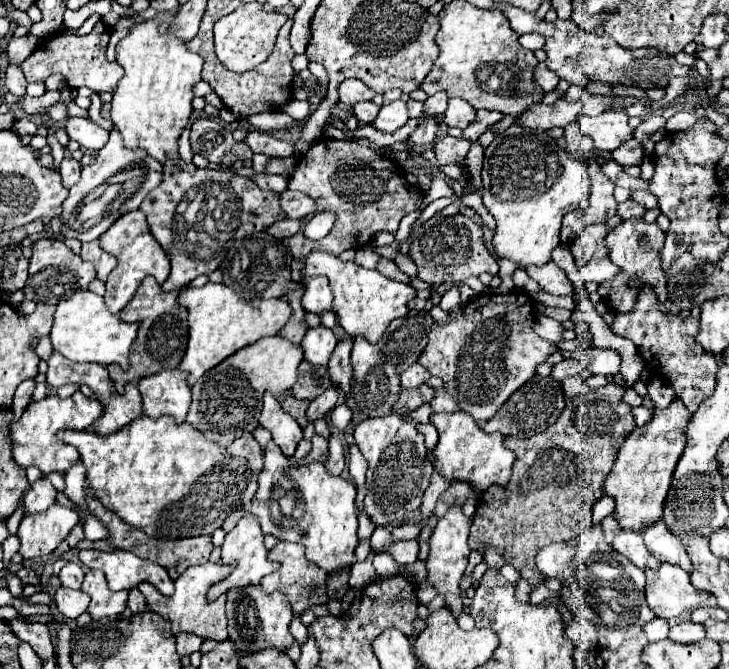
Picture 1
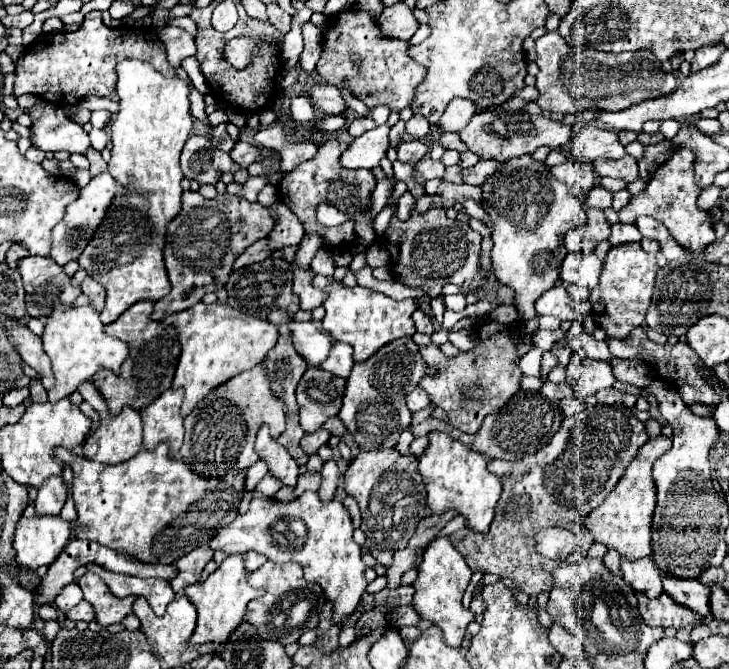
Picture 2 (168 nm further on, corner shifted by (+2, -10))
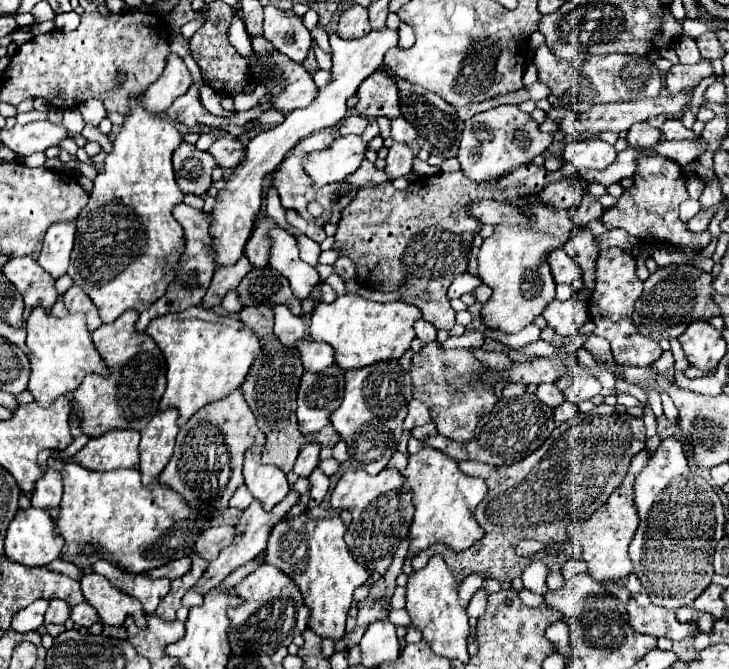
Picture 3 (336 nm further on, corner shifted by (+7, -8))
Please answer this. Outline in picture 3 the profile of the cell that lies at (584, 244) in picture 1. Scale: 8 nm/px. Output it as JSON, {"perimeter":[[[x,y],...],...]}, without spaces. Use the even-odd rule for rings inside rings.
{"perimeter":[[[557,248],[547,254],[547,264],[551,268],[555,284],[581,284],[581,272],[577,264],[563,252],[563,248]]]}

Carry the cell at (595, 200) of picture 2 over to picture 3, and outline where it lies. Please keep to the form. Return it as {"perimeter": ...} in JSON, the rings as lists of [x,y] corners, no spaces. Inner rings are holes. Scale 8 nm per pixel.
{"perimeter":[[[585,194],[583,200],[569,212],[571,220],[575,222],[575,226],[585,226],[591,220],[599,220],[601,214],[603,214],[603,206],[591,194]]]}

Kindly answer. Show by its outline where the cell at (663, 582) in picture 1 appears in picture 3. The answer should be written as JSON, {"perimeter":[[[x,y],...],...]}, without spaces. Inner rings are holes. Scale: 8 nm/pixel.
{"perimeter":[[[635,600],[627,602],[627,622],[637,634],[649,634],[653,638],[669,638],[673,642],[679,642],[687,636],[691,636],[697,628],[693,624],[679,624],[673,610],[659,608],[655,604],[649,604],[647,608],[641,608],[635,604]]]}

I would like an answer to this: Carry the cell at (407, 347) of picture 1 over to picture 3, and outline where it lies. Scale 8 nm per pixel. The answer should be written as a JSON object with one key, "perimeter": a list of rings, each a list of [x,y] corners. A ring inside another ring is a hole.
{"perimeter":[[[381,362],[381,364],[345,372],[345,378],[347,378],[345,398],[343,398],[343,404],[331,414],[331,424],[337,430],[337,434],[341,436],[341,440],[347,444],[347,452],[349,452],[353,468],[359,468],[359,470],[365,470],[365,472],[377,476],[387,466],[387,462],[391,460],[391,456],[397,450],[397,442],[401,440],[403,420],[407,416],[407,404],[413,398],[411,396],[411,388],[413,388],[411,376],[407,372],[403,372],[399,362]]]}

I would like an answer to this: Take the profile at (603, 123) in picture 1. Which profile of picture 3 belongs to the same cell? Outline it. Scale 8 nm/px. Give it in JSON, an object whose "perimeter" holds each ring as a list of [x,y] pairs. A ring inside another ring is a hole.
{"perimeter":[[[589,138],[589,140],[579,140],[569,144],[563,152],[563,162],[573,164],[577,170],[581,168],[605,170],[615,160],[615,156],[617,152],[611,144],[599,138]]]}

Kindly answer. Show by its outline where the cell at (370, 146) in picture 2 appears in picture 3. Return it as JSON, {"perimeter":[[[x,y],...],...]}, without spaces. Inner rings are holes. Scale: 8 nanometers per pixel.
{"perimeter":[[[339,136],[331,142],[329,148],[307,154],[303,168],[311,176],[313,188],[319,190],[325,184],[341,182],[353,174],[365,158],[365,150],[367,146],[363,144],[361,136]]]}

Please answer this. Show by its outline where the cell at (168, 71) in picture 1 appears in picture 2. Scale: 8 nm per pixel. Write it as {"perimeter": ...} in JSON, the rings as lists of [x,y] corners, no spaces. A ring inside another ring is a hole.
{"perimeter":[[[136,58],[118,62],[116,72],[120,110],[110,122],[112,158],[108,162],[108,172],[116,178],[116,182],[128,186],[132,194],[124,198],[118,196],[112,202],[120,206],[106,212],[104,222],[98,226],[94,238],[78,258],[78,264],[106,288],[106,306],[100,316],[104,324],[114,322],[138,300],[156,302],[170,292],[170,282],[162,260],[164,226],[180,212],[182,206],[180,152],[192,130],[188,98],[190,84],[186,78],[166,78],[150,62]],[[118,256],[134,258],[122,264],[122,258]]]}

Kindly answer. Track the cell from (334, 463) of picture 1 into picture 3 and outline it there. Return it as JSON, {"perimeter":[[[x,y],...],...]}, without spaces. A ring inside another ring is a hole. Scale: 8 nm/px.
{"perimeter":[[[315,468],[315,472],[309,476],[309,486],[309,508],[315,508],[323,502],[329,490],[329,478],[321,472],[321,468]]]}

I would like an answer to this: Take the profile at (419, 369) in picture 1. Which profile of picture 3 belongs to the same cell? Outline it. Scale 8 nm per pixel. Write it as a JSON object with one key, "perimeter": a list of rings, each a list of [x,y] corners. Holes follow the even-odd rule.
{"perimeter":[[[411,400],[411,402],[409,402],[409,414],[407,414],[407,418],[405,418],[403,430],[411,432],[415,426],[423,426],[423,424],[427,424],[427,420],[431,420],[427,406],[421,404],[419,400]]]}

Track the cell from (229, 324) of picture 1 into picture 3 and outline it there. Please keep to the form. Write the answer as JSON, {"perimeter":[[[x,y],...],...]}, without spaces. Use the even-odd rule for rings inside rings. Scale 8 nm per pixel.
{"perimeter":[[[201,306],[155,318],[147,326],[147,334],[155,340],[155,344],[159,344],[167,362],[167,390],[161,398],[159,410],[177,408],[179,426],[183,426],[205,404],[221,400],[237,390],[243,384],[253,360],[261,356],[259,336],[255,336],[239,318],[219,316]]]}

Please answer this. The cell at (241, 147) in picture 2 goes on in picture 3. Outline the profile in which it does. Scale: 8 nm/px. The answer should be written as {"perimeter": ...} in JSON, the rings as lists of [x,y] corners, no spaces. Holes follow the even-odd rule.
{"perimeter":[[[221,136],[213,142],[213,146],[207,150],[211,156],[215,156],[219,168],[235,168],[241,164],[245,156],[245,148],[237,138]]]}

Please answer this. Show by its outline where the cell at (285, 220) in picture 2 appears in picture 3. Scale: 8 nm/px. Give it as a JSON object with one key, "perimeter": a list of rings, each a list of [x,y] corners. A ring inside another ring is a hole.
{"perimeter":[[[263,218],[259,222],[259,226],[255,228],[255,232],[251,234],[247,246],[245,246],[245,256],[247,260],[251,260],[253,268],[263,268],[269,264],[269,248],[271,248],[271,240],[267,238],[267,230],[273,228],[275,222],[271,218]]]}

